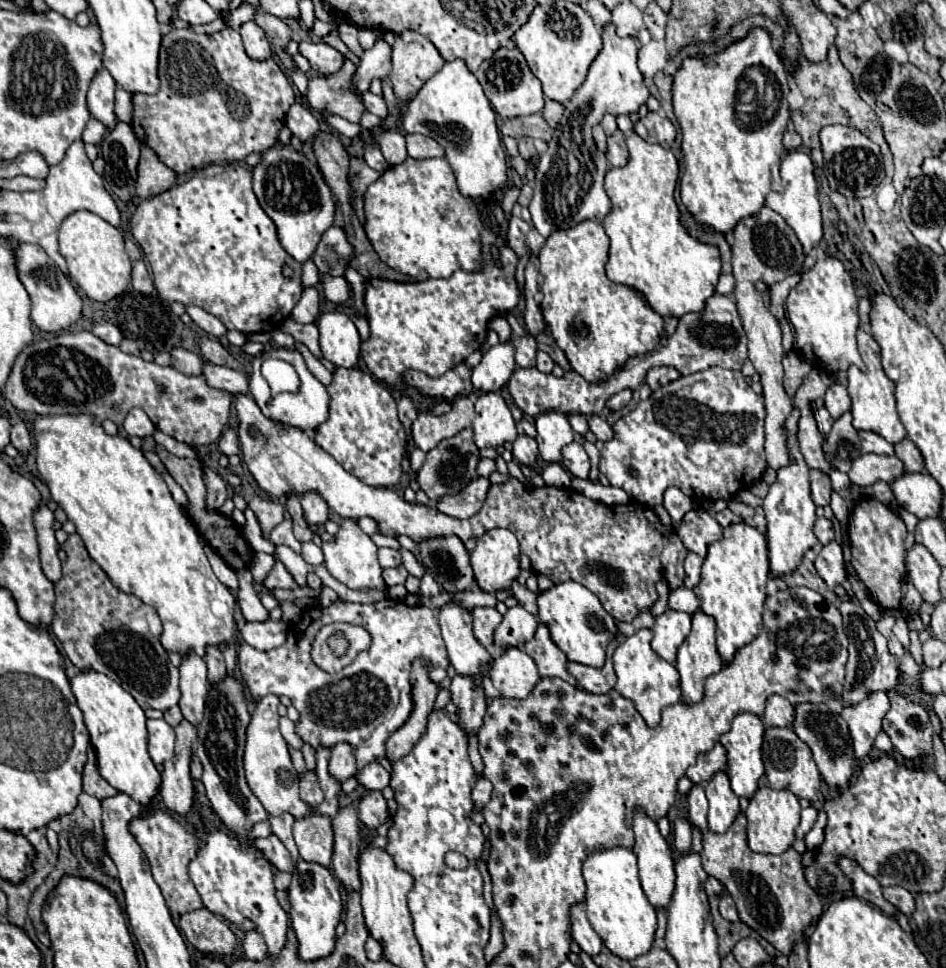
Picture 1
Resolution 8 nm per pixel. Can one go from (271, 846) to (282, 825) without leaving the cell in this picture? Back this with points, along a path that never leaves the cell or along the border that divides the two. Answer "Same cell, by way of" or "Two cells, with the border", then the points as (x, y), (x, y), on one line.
Two cells, with the border (272, 834), (282, 841), (284, 847), (291, 853), (292, 859), (296, 861)

